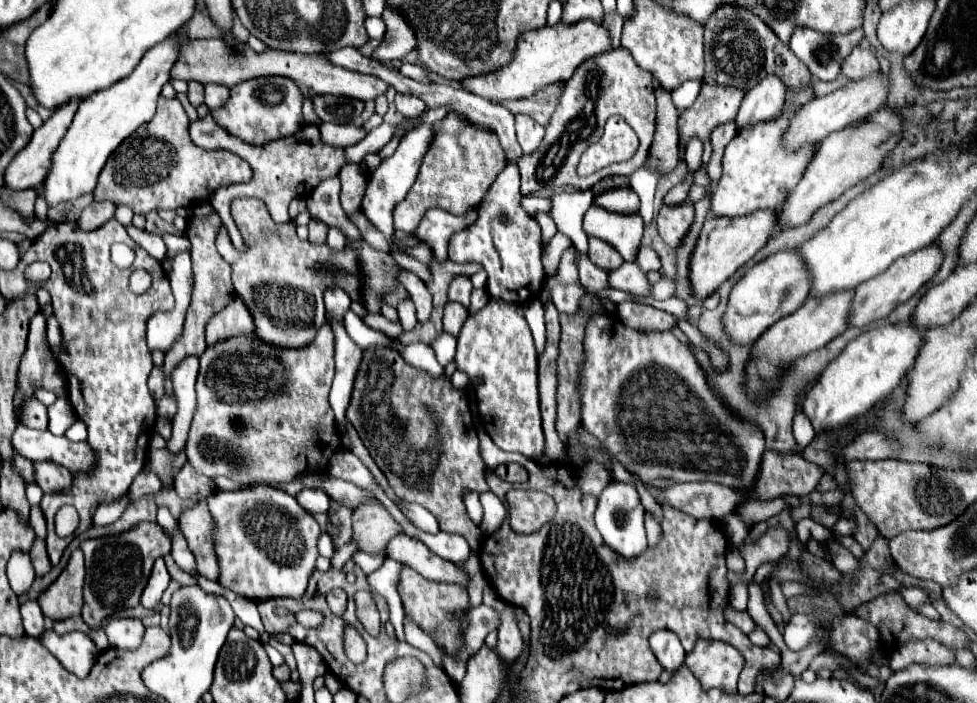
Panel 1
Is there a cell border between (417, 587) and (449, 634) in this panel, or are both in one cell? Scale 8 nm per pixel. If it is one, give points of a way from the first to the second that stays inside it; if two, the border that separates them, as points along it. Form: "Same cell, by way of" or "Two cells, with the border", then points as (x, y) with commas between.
Same cell, by way of (425, 604), (447, 628)

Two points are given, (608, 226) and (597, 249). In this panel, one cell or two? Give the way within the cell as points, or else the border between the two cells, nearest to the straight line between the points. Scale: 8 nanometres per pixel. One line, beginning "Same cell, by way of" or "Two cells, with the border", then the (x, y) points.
Two cells, with the border (587, 235), (599, 237), (602, 241), (610, 243), (622, 255), (624, 262)

